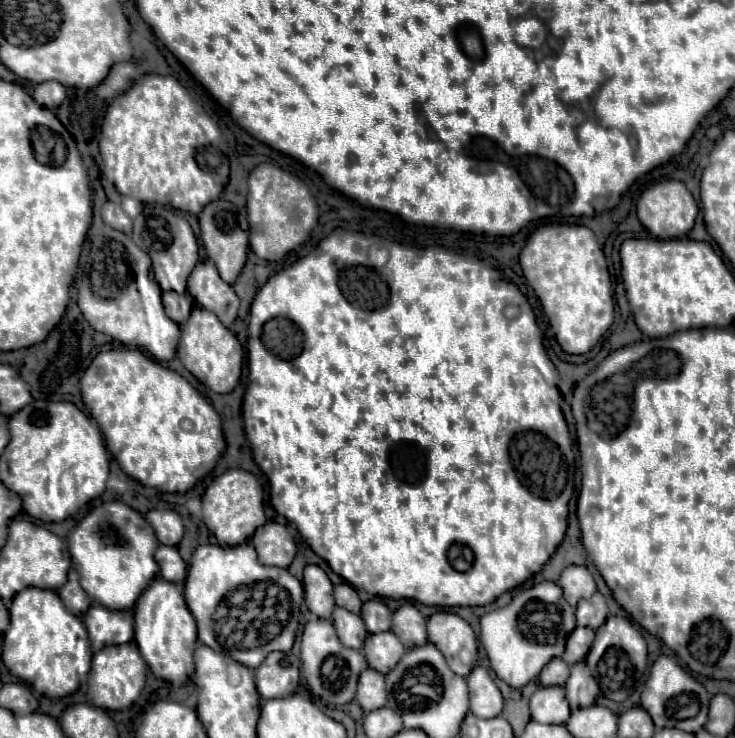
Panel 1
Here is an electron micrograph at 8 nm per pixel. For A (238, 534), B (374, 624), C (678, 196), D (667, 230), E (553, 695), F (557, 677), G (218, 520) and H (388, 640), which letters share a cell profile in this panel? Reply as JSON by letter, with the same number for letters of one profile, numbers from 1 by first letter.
{"A":1,"B":2,"C":3,"D":3,"E":4,"F":5,"G":1,"H":6}

